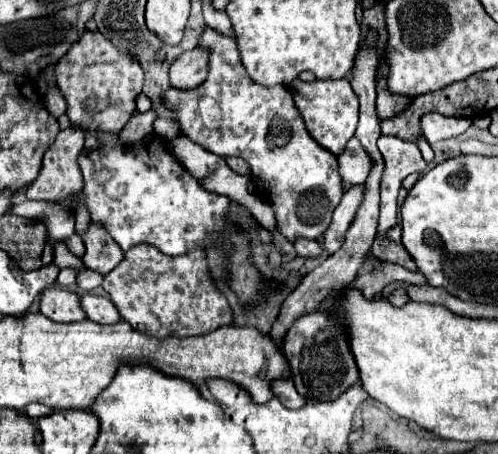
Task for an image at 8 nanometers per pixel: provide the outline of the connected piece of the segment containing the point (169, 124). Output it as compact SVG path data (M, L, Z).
M157 118L153 122L153 130L155 130L155 134L159 134L165 140L173 140L173 138L177 138L181 134L179 124L175 120L171 120L171 118Z

